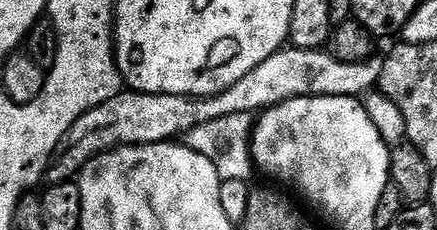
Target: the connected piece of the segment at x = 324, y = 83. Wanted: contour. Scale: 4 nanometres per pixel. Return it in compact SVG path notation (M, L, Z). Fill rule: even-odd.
M287 46L265 58L261 66L249 70L249 74L241 78L241 82L229 86L229 90L216 96L170 96L122 90L95 109L89 109L76 121L66 139L66 143L75 148L75 152L71 152L71 160L63 160L63 164L58 164L59 168L53 164L50 166L55 170L55 176L65 176L70 181L67 172L71 172L71 164L79 160L82 169L86 169L90 162L87 156L95 159L99 155L95 150L99 148L99 140L103 140L104 152L123 147L119 140L133 140L136 144L166 144L176 138L186 137L197 126L205 126L207 122L213 122L217 118L246 112L255 114L298 96L359 98L364 95L362 92L378 85L383 62L384 57L378 54L357 62L341 62L327 50Z

